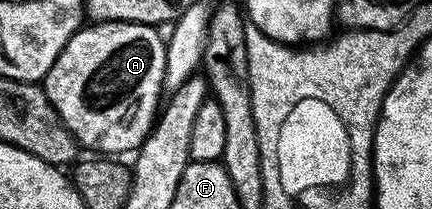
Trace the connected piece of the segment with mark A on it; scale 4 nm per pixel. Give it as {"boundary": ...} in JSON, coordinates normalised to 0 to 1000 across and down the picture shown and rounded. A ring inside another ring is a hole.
{"boundary":[[[299,105],[204,110],[160,182],[150,239],[123,297],[106,383],[97,388],[113,488],[132,526],[141,584],[194,713],[213,708],[220,737],[310,732],[331,694],[331,665],[359,608],[373,536],[368,455],[380,455],[377,378],[387,220],[366,148],[347,115],[301,115]]]}

